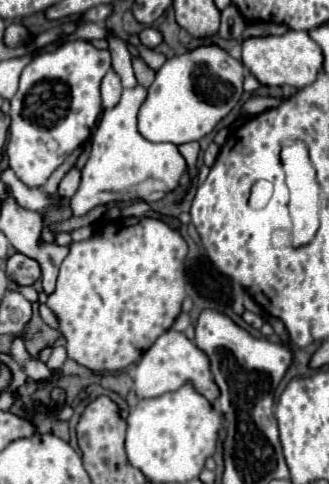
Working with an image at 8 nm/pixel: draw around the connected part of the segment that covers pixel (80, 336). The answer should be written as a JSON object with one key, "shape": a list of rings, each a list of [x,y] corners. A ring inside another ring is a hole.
{"shape":[[[140,217],[140,219],[118,219],[114,223],[106,223],[102,225],[90,239],[86,241],[80,241],[80,243],[72,243],[70,245],[70,253],[68,257],[62,261],[60,265],[60,275],[58,275],[58,283],[56,283],[56,291],[48,297],[46,305],[56,313],[58,321],[60,321],[60,331],[64,333],[66,337],[66,349],[68,349],[68,357],[74,359],[76,363],[88,367],[90,371],[94,373],[116,373],[116,371],[122,371],[126,369],[128,365],[136,363],[144,353],[146,349],[150,349],[150,345],[154,345],[154,341],[166,333],[174,319],[178,317],[180,313],[180,307],[182,307],[182,301],[184,301],[184,259],[186,259],[186,251],[188,251],[188,245],[186,241],[182,239],[182,235],[174,229],[170,229],[164,221],[160,219],[150,219],[150,217]]]}

